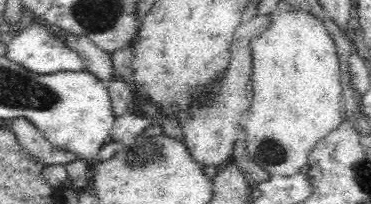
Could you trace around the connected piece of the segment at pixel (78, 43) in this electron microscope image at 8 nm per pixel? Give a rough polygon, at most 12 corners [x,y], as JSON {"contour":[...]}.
{"contour":[[55,34],[82,58],[105,84],[113,76],[110,53],[87,36]]}

